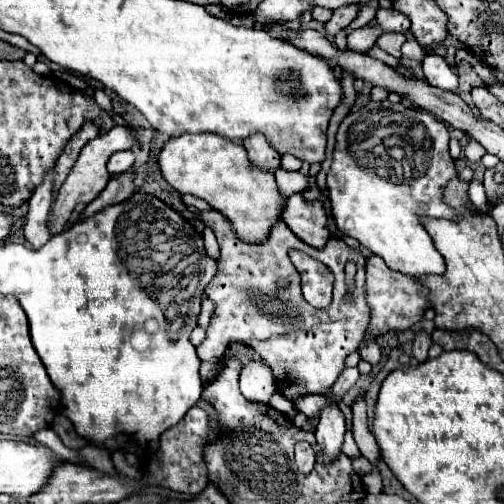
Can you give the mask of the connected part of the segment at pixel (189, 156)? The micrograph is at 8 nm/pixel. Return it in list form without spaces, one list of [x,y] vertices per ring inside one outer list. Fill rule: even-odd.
[[[195,133],[169,139],[159,153],[159,169],[165,181],[183,193],[207,201],[231,221],[235,235],[245,243],[265,243],[271,229],[281,221],[287,197],[281,195],[275,175],[253,165],[243,145],[215,133]]]

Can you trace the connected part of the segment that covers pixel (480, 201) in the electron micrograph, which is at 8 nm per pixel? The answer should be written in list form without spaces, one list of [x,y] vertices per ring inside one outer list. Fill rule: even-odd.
[[[475,179],[469,181],[469,199],[471,199],[471,203],[473,203],[479,211],[483,211],[483,207],[487,205],[485,189],[483,189],[483,185],[481,185],[479,181],[475,181]]]

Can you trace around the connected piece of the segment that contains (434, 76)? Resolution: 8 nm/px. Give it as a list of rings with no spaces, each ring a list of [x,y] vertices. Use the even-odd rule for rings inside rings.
[[[435,53],[425,55],[425,59],[423,59],[423,73],[425,73],[427,83],[431,83],[431,85],[435,85],[439,89],[455,93],[455,89],[457,89],[457,75],[453,73],[453,69],[449,67],[449,63],[443,57],[439,57]]]

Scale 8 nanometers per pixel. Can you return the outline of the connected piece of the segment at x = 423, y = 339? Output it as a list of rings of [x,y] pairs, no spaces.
[[[417,333],[417,337],[415,337],[415,341],[413,341],[413,357],[419,361],[419,363],[423,363],[423,361],[427,361],[427,349],[429,349],[429,345],[431,345],[431,337],[427,335],[427,333]]]

